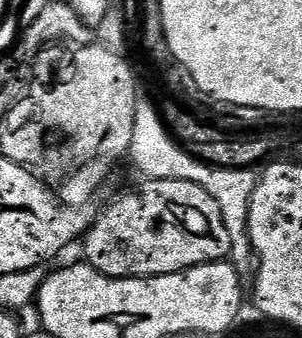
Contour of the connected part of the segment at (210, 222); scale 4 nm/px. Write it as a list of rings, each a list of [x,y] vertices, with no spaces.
[[[147,179],[140,185],[139,191],[131,191],[128,195],[120,197],[116,203],[111,203],[99,215],[99,220],[90,224],[86,232],[87,239],[87,256],[86,262],[93,268],[97,269],[103,275],[108,275],[110,279],[152,279],[155,275],[172,275],[178,271],[188,271],[190,267],[205,265],[206,263],[218,263],[226,260],[231,253],[231,242],[229,241],[229,229],[225,229],[225,221],[217,201],[209,197],[209,193],[201,185],[193,181],[184,179]]]

